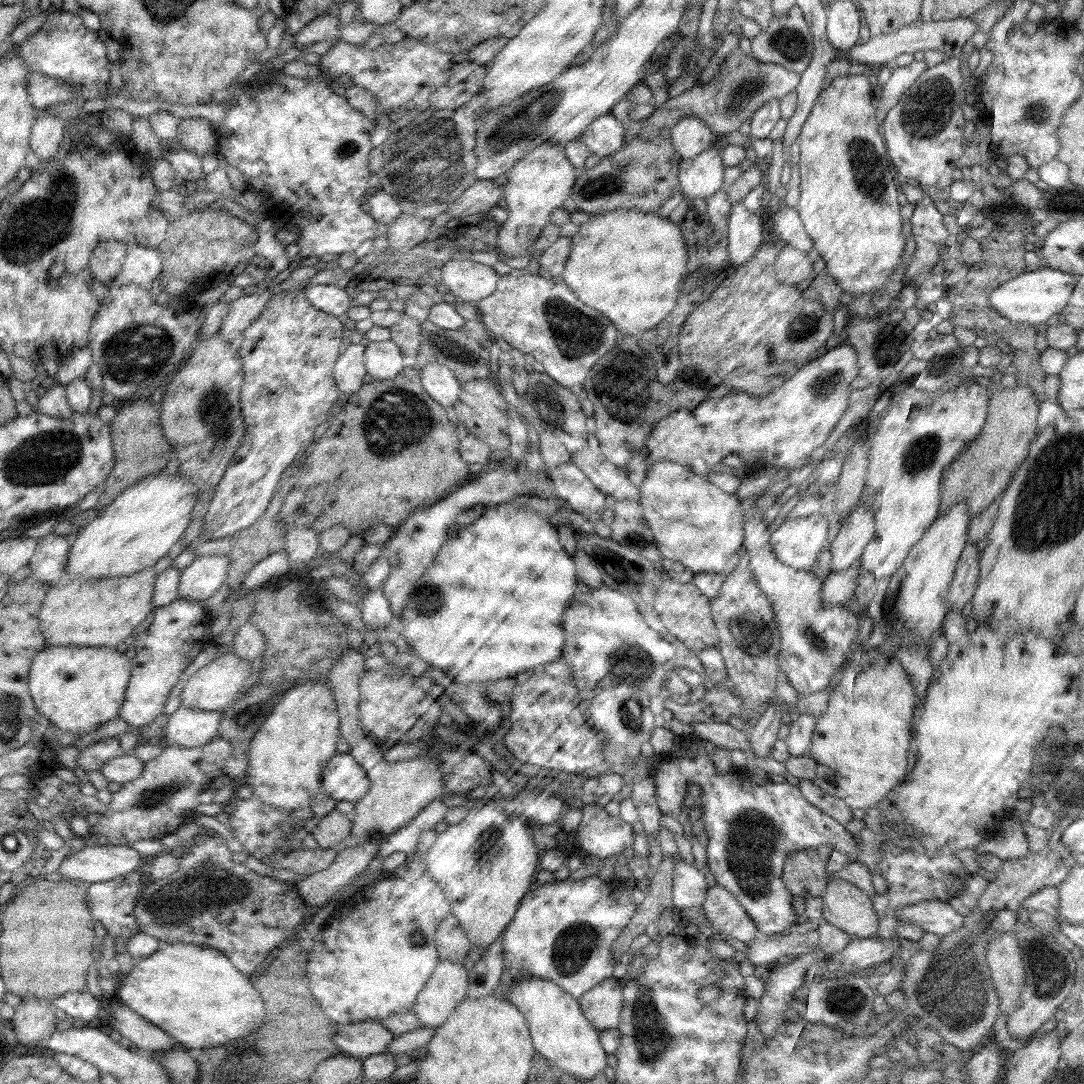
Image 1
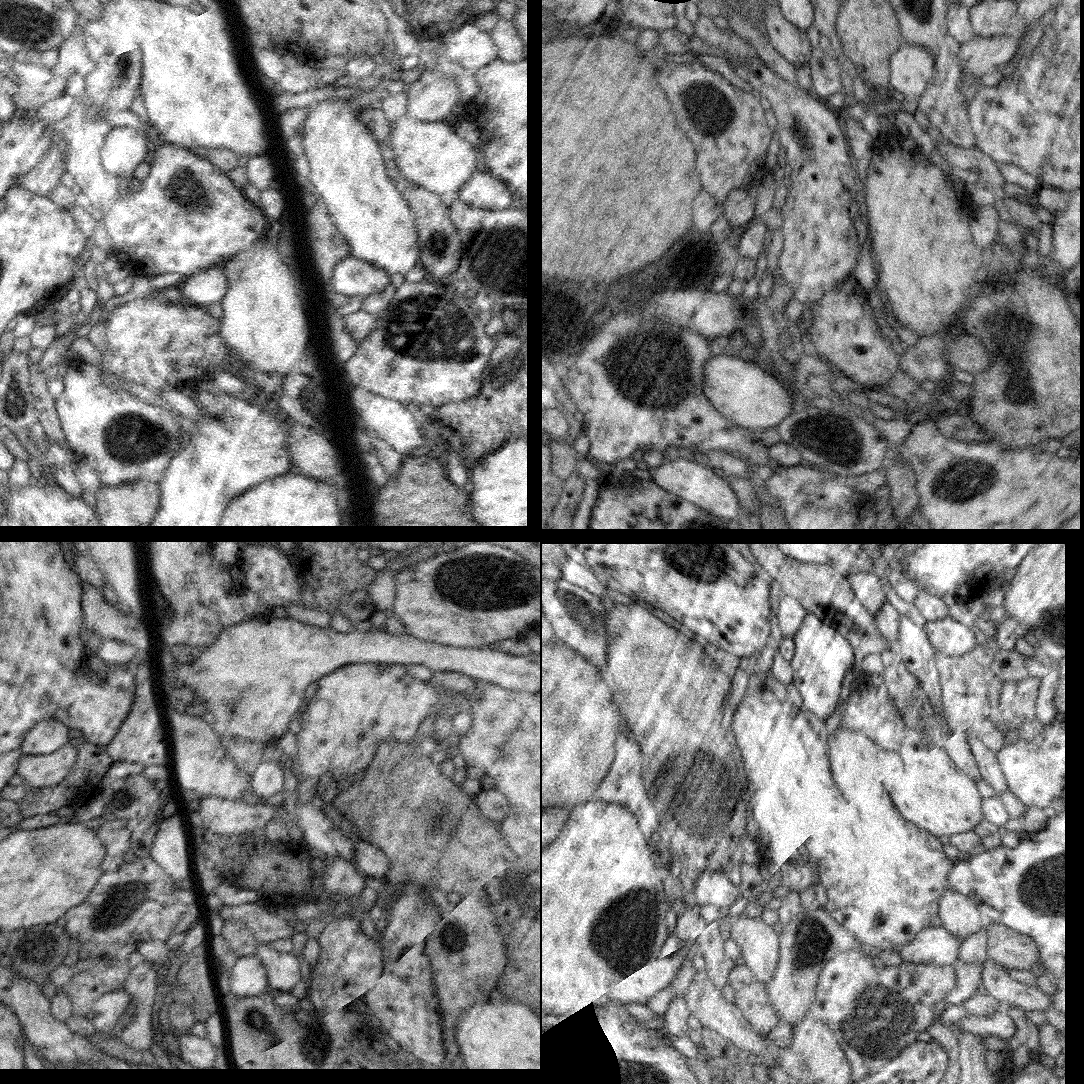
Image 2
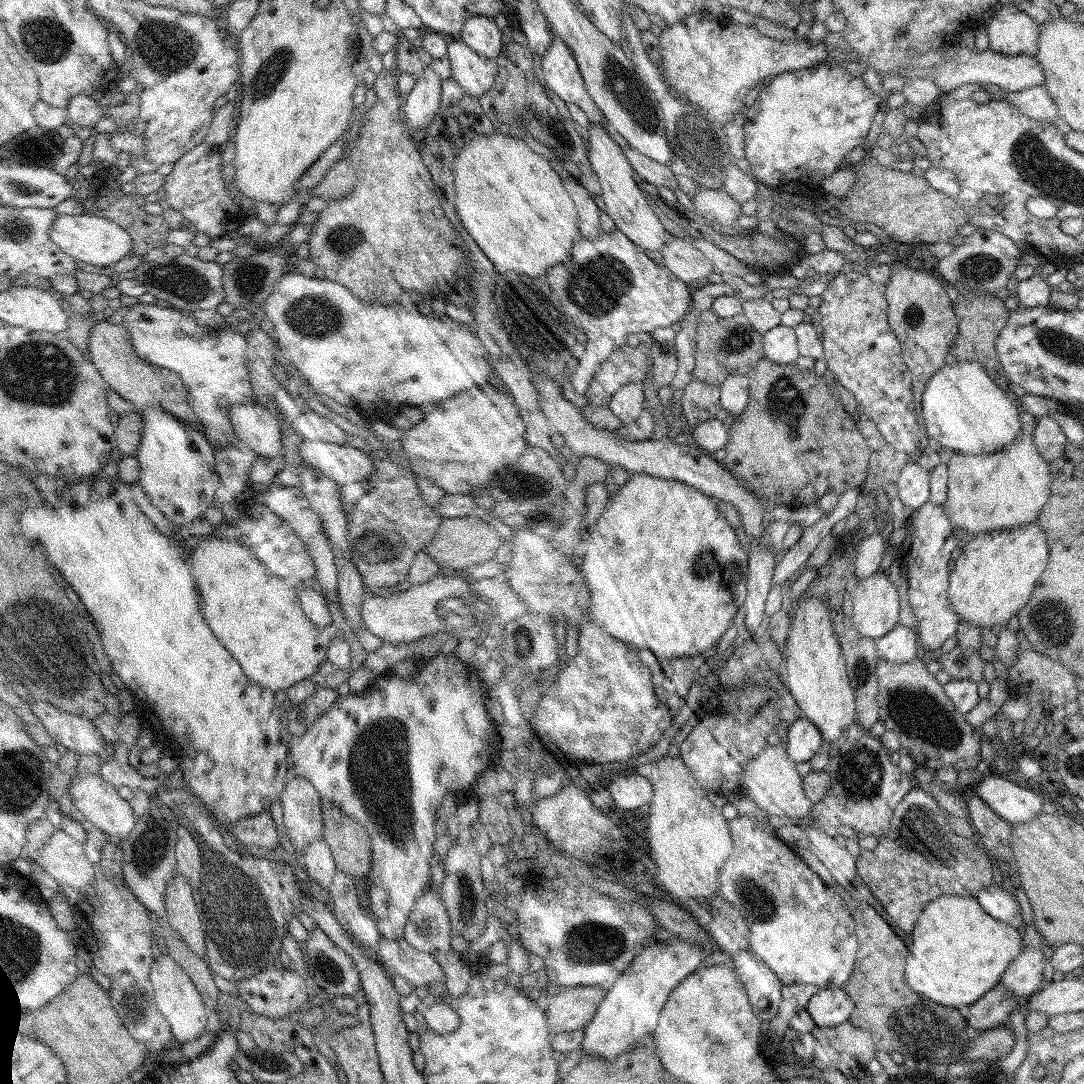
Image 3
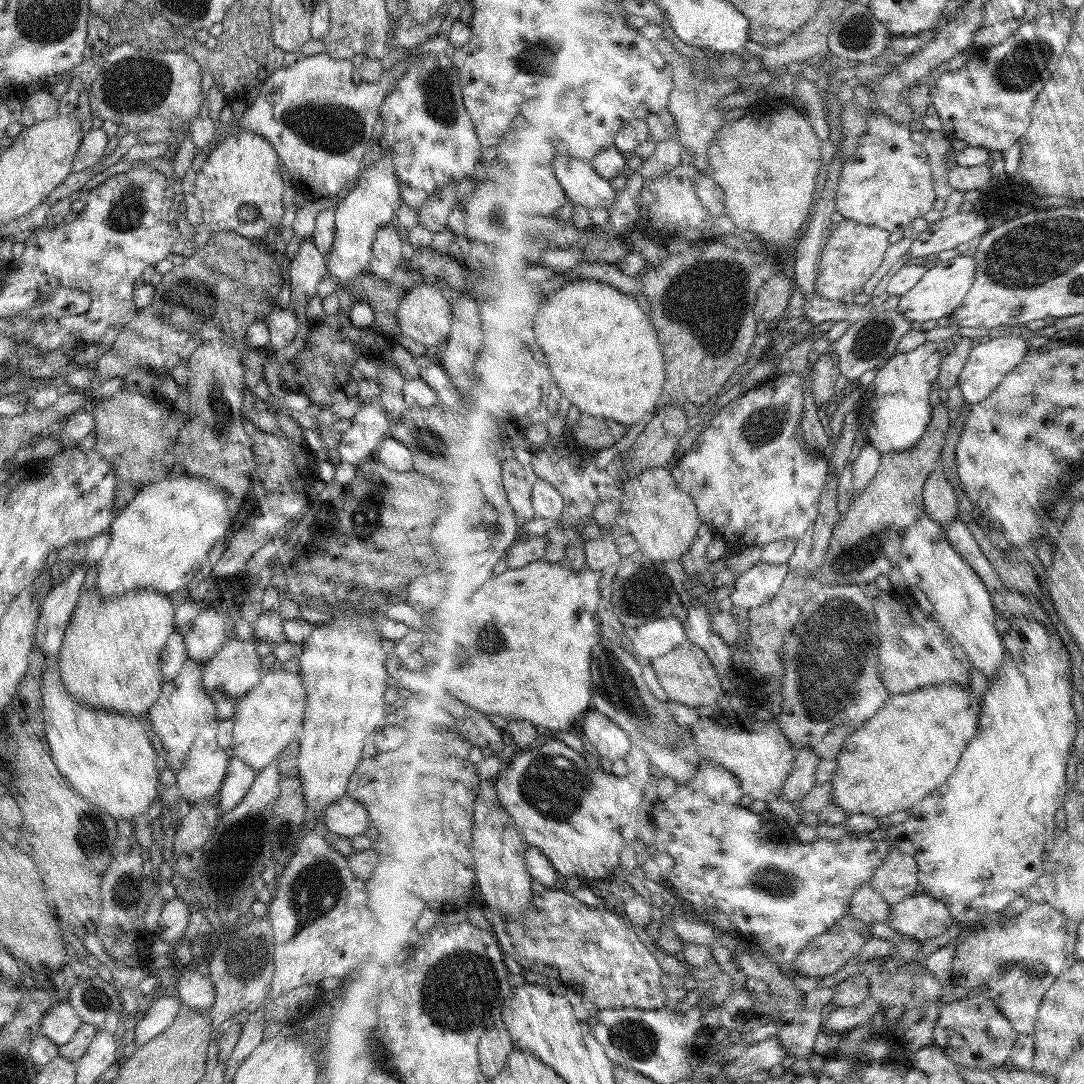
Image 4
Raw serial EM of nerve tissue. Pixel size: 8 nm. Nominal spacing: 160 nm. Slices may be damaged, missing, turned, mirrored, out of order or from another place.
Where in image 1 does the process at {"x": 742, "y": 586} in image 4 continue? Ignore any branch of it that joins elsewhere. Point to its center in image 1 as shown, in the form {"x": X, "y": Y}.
{"x": 797, "y": 543}

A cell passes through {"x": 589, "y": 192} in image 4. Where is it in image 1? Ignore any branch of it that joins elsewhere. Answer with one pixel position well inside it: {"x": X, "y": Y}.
{"x": 744, "y": 230}

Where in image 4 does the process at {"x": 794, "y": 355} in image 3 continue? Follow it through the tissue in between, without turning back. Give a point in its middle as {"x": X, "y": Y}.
{"x": 395, "y": 457}

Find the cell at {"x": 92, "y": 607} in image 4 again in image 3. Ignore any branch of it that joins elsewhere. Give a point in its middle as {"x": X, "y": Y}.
{"x": 1006, "y": 490}

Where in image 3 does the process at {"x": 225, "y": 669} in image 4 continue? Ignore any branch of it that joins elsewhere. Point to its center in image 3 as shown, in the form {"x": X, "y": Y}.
{"x": 870, "y": 555}

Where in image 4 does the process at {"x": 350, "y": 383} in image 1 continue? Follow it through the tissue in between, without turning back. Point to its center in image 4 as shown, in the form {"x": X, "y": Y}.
{"x": 372, "y": 425}

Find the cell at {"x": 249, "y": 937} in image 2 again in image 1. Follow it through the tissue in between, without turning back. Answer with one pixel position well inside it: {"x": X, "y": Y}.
{"x": 406, "y": 333}

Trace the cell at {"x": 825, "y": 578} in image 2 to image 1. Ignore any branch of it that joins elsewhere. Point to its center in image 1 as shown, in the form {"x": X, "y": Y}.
{"x": 1013, "y": 417}

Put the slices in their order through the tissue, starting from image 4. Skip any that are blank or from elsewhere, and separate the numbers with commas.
4, 2, 3, 1

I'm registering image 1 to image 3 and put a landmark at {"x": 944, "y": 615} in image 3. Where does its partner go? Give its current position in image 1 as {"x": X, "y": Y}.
{"x": 131, "y": 700}

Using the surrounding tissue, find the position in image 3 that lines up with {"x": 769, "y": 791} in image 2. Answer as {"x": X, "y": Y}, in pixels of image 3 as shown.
{"x": 134, "y": 643}

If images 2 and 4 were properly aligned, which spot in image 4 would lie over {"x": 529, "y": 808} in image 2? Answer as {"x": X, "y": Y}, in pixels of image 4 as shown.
{"x": 115, "y": 296}

